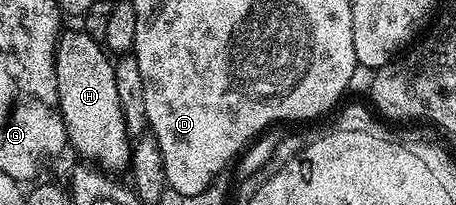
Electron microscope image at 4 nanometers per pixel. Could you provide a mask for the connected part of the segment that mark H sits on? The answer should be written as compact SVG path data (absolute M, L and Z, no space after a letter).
M67 30L58 36L56 49L56 81L58 82L58 107L66 126L66 137L71 148L83 155L87 164L107 173L127 170L131 162L132 138L125 129L119 94L114 80L111 56L99 40L85 30Z

